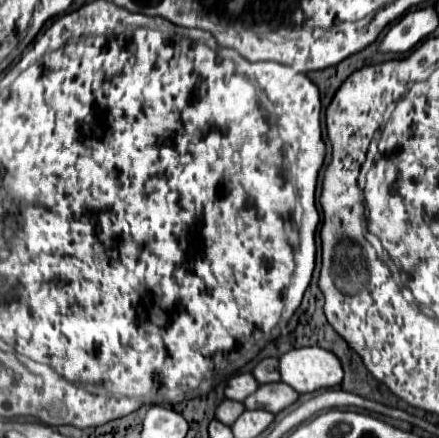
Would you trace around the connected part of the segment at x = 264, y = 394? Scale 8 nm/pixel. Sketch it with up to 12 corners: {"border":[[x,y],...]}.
{"border":[[260,385],[244,401],[246,409],[280,413],[296,403],[298,393],[290,385]]}

